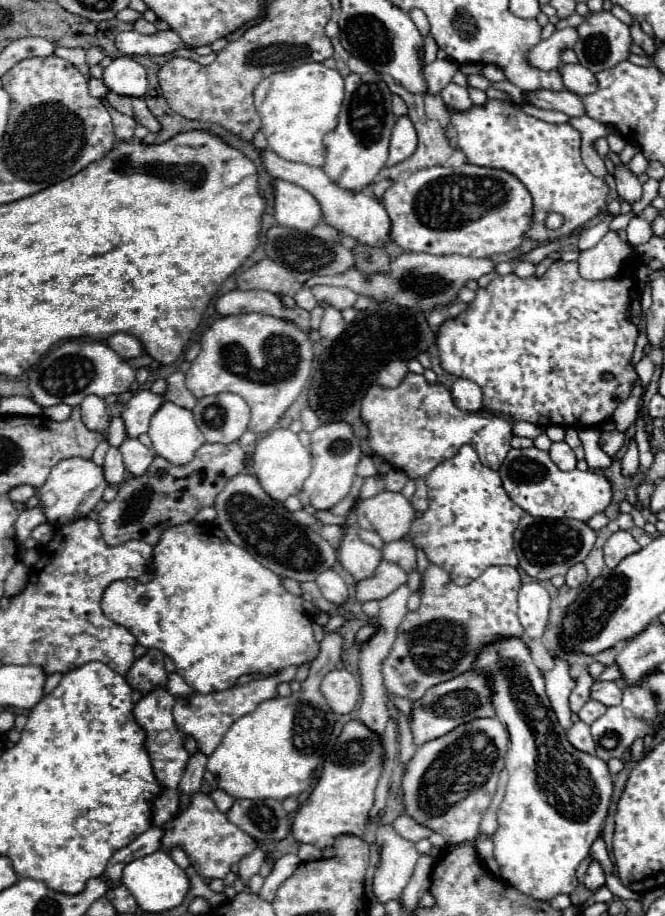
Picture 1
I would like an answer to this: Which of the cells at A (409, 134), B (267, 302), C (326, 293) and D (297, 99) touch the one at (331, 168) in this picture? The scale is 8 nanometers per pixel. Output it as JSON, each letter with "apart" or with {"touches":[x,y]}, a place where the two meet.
{"A":{"touches":[389,140]},"B":"apart","C":"apart","D":{"touches":[338,115]}}

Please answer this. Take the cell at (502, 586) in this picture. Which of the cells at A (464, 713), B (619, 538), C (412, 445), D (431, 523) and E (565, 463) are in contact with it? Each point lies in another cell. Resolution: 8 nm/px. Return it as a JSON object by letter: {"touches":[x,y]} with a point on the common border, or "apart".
{"A":{"touches":[440,682]},"B":"apart","C":"apart","D":{"touches":[471,581]},"E":"apart"}

